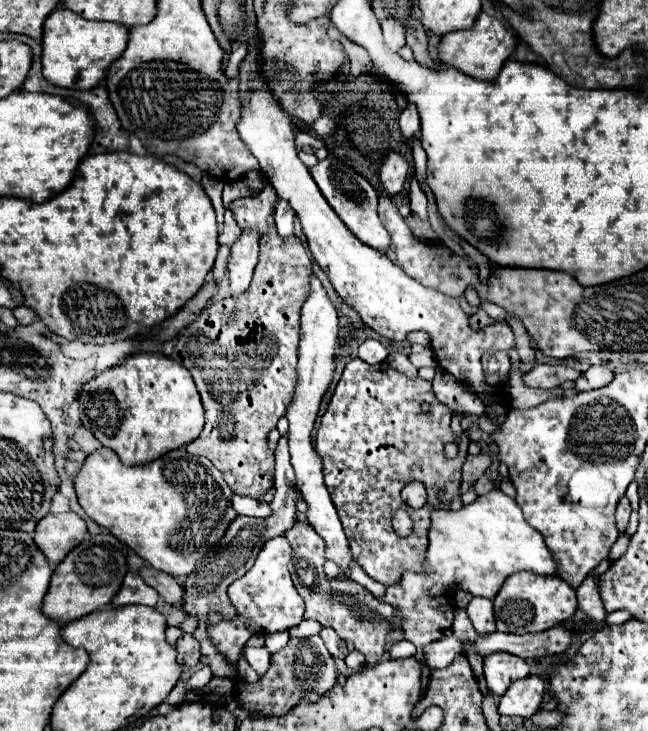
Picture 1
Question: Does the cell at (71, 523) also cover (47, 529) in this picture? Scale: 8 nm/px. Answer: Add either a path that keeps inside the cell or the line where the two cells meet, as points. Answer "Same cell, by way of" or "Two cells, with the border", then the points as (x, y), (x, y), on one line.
Same cell, by way of (59, 522)

